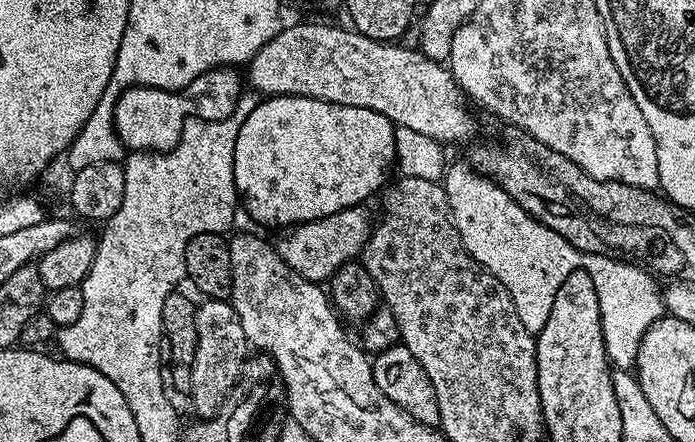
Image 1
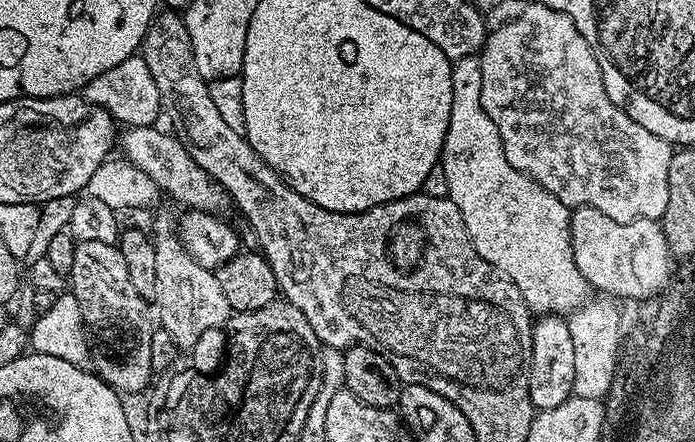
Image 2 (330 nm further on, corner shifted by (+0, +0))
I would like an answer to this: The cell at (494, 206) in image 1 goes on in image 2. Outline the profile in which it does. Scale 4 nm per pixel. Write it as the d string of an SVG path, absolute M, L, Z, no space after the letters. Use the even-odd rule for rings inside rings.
M479 55L453 63L450 126L438 168L441 173L444 171L447 199L458 206L474 250L518 286L533 313L571 314L589 299L590 286L586 278L582 278L582 270L578 270L570 246L572 212L569 205L506 162L498 126L494 126L490 114L482 110Z

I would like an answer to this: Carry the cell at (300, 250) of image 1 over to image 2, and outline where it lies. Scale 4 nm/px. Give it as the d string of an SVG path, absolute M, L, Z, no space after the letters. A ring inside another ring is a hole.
M138 126L137 128L125 127L118 140L118 148L124 152L123 159L129 160L138 170L145 172L155 182L161 193L169 192L174 199L185 204L185 209L194 212L223 213L224 207L229 207L230 199L223 186L218 183L194 158L190 158L182 142L176 139L171 131L159 132L159 127Z

